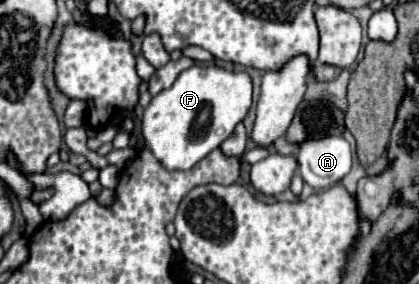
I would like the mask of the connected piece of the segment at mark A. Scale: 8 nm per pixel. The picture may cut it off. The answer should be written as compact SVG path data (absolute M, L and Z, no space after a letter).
M323 137L301 143L297 161L305 183L313 189L327 189L349 173L353 153L343 137Z

